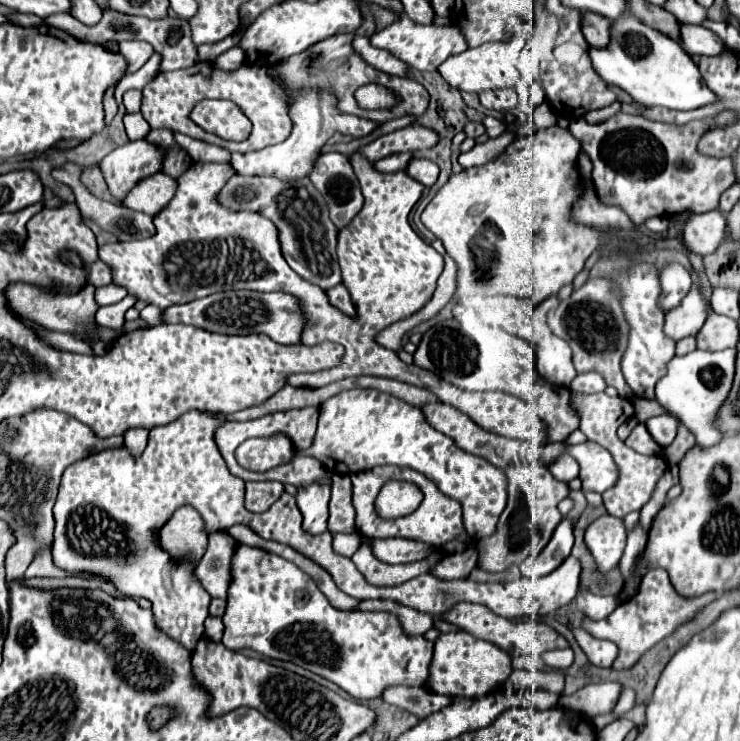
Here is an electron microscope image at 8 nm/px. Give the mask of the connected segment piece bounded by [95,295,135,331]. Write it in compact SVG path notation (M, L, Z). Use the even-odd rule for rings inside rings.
M127 295L123 301L115 303L115 305L107 305L107 307L99 307L97 313L95 313L95 321L97 325L101 327L107 327L107 329L115 329L119 331L125 323L123 315L127 309L131 309L135 303L135 297L133 295Z

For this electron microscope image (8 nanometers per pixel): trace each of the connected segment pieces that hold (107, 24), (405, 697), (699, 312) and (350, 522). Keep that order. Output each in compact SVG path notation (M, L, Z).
M103 11L103 17L97 25L93 27L87 27L83 23L79 23L77 19L73 19L71 15L67 13L55 13L51 17L45 19L47 25L51 27L57 27L57 29L63 29L67 31L69 35L77 37L79 41L87 41L87 43L105 43L105 41L129 41L129 39L137 39L137 41L147 41L155 47L157 53L163 55L163 63L161 63L161 69L163 71L177 71L177 69L187 69L187 67L193 67L195 63L199 63L199 57L197 57L197 49L195 49L195 43L191 41L191 29L189 29L189 21L187 19L181 19L181 17L173 17L173 15L167 15L163 19L147 19L147 17L137 17L137 15L123 15L123 13L117 13L117 11Z
M405 685L387 687L381 697L391 705L397 705L405 711L411 711L413 715L417 713L421 719L427 715L433 715L453 703L453 699L443 697L443 695L435 695L425 687L405 687Z
M693 283L683 303L675 311L669 311L669 315L665 315L663 333L665 337L679 341L683 337L695 335L703 327L705 319L707 319L707 303L699 295L699 285Z
M333 475L329 521L331 533L355 533L355 507L351 503L351 479L345 475Z

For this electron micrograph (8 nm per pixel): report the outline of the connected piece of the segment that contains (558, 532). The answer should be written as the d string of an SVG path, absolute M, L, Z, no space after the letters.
M563 519L559 527L555 529L549 545L541 551L541 555L529 565L521 563L521 573L523 575L547 575L555 571L563 563L563 559L571 553L571 547L573 547L573 523L569 519Z

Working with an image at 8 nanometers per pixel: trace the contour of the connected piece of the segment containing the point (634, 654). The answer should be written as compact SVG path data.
M651 569L641 585L639 585L639 591L637 595L633 595L629 601L625 603L619 603L617 609L601 619L601 621L591 621L591 619L585 619L583 621L583 629L587 629L591 635L599 637L599 639L609 639L613 641L617 647L619 647L619 655L617 659L613 661L613 667L617 669L627 669L631 667L633 663L637 663L637 659L647 651L651 649L653 645L657 645L661 639L665 639L667 635L671 635L679 625L691 621L697 611L701 611L705 605L709 605L711 601L715 601L715 593L705 593L701 597L691 597L691 599L685 599L681 597L671 581L669 581L669 575L665 569Z

